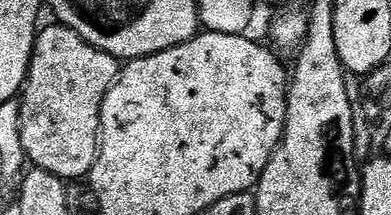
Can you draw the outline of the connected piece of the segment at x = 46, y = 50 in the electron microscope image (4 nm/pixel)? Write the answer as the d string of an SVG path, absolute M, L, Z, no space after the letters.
M51 25L37 33L28 79L19 99L22 144L27 161L35 169L65 180L84 180L96 162L104 93L122 66L113 54L94 48L69 26Z

